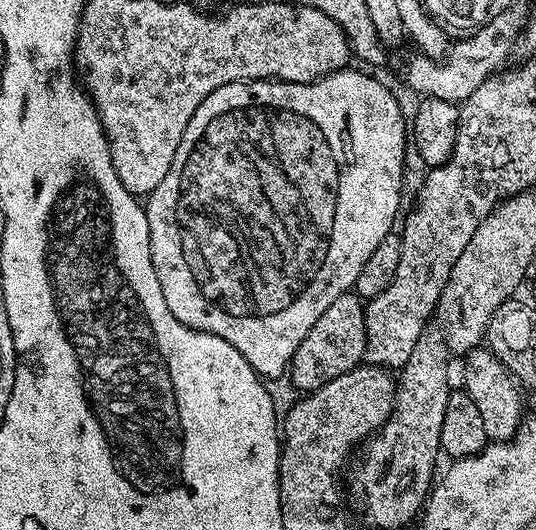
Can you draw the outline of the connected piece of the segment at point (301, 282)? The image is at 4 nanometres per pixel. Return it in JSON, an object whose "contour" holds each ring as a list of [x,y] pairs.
{"contour":[[[344,68],[335,71],[334,74],[326,74],[324,78],[318,78],[316,82],[280,82],[278,80],[234,82],[209,92],[209,96],[201,100],[197,112],[193,112],[193,120],[189,120],[185,128],[181,136],[181,144],[177,144],[177,156],[173,156],[173,164],[169,164],[169,172],[165,175],[165,180],[161,180],[161,184],[157,184],[157,188],[153,188],[153,192],[146,195],[145,198],[145,209],[149,220],[149,248],[153,252],[153,268],[157,268],[157,280],[161,280],[161,292],[165,295],[165,304],[169,304],[169,312],[173,312],[173,316],[181,320],[181,324],[206,334],[221,336],[221,340],[233,344],[233,348],[237,348],[237,352],[245,356],[245,360],[253,367],[255,373],[264,380],[279,378],[282,374],[284,377],[288,373],[293,352],[297,352],[297,344],[305,340],[305,335],[309,333],[309,328],[313,328],[313,324],[317,324],[321,312],[325,312],[325,308],[329,308],[329,304],[333,304],[337,296],[348,293],[354,287],[357,276],[361,276],[361,268],[365,268],[365,260],[369,260],[369,256],[377,252],[385,236],[392,233],[397,226],[395,213],[399,210],[399,197],[403,194],[403,161],[407,158],[407,150],[409,154],[409,122],[408,119],[407,122],[403,119],[403,110],[385,83],[378,82],[377,79],[370,78],[369,75],[362,74],[359,70],[351,69]]]}

